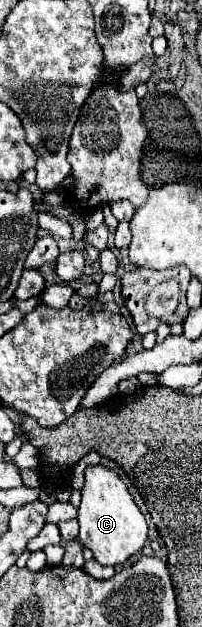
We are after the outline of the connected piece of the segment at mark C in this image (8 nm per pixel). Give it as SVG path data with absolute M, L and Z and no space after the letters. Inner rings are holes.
M88 465L84 471L84 487L82 487L82 503L78 507L78 523L80 523L80 543L94 553L94 559L100 565L118 565L124 563L130 555L138 553L148 539L148 523L134 497L130 495L124 481L116 471L98 465Z

